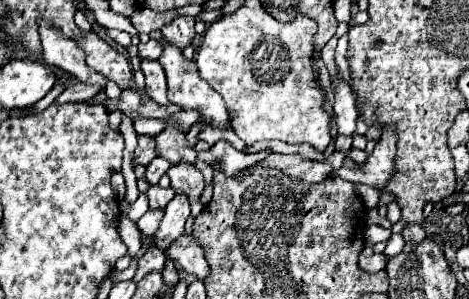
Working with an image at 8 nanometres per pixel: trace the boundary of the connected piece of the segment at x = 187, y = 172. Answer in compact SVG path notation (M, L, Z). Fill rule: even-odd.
M180 161L178 165L172 165L166 175L168 175L170 181L172 181L172 189L176 189L178 193L186 193L186 195L190 197L192 217L198 217L200 211L204 209L204 207L200 205L200 201L198 201L202 189L206 187L202 173L200 173L194 165L190 165L190 163L186 163L186 161Z

